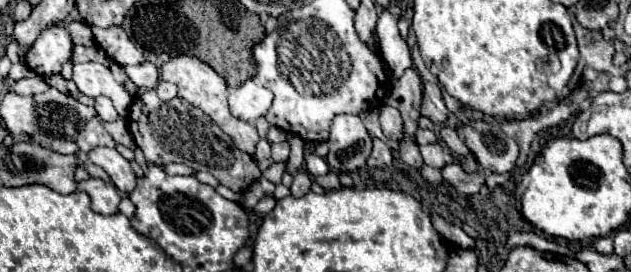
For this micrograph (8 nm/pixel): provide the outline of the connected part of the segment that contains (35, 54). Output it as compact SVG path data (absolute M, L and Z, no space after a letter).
M58 24L38 34L24 62L36 74L48 78L50 74L58 74L62 70L62 64L72 58L72 50L74 44L68 34L68 28L64 24Z

